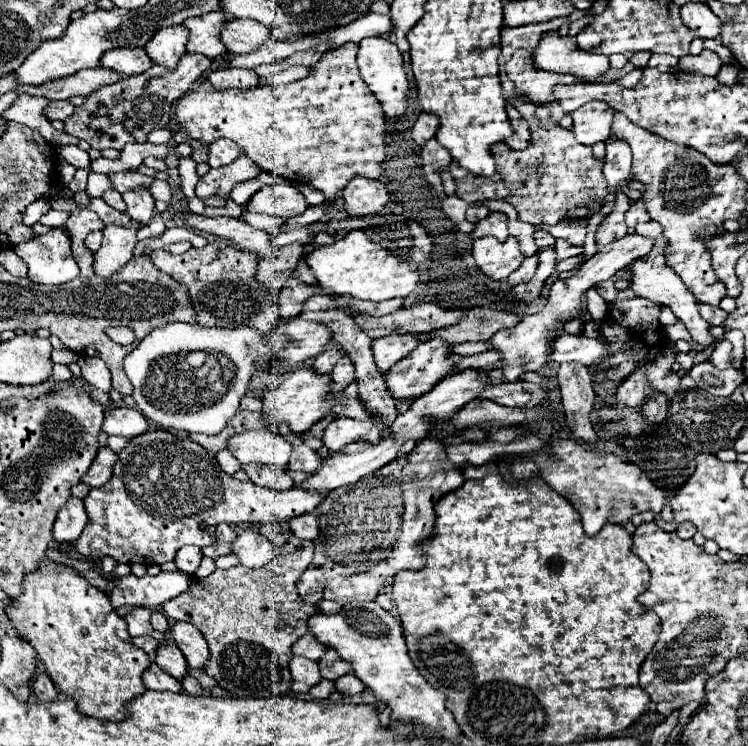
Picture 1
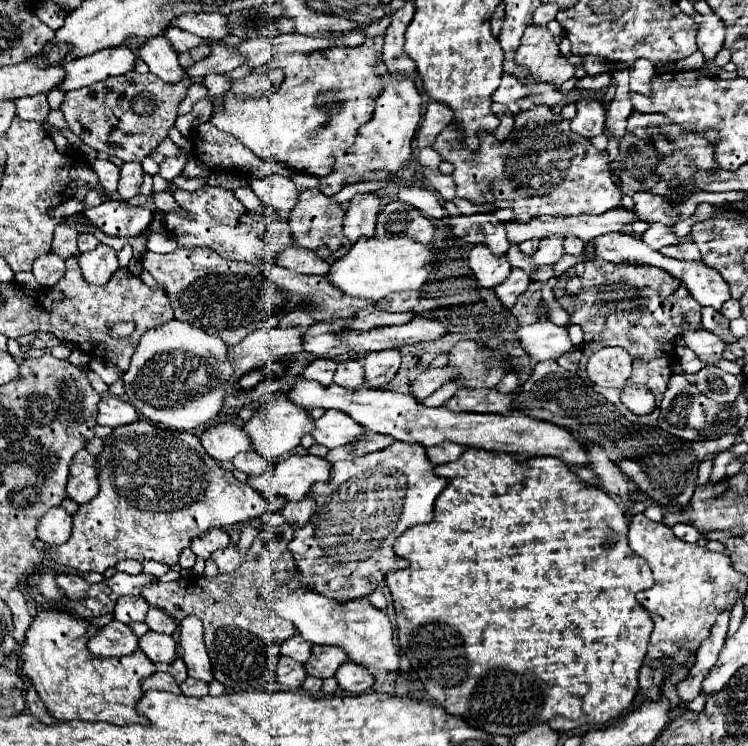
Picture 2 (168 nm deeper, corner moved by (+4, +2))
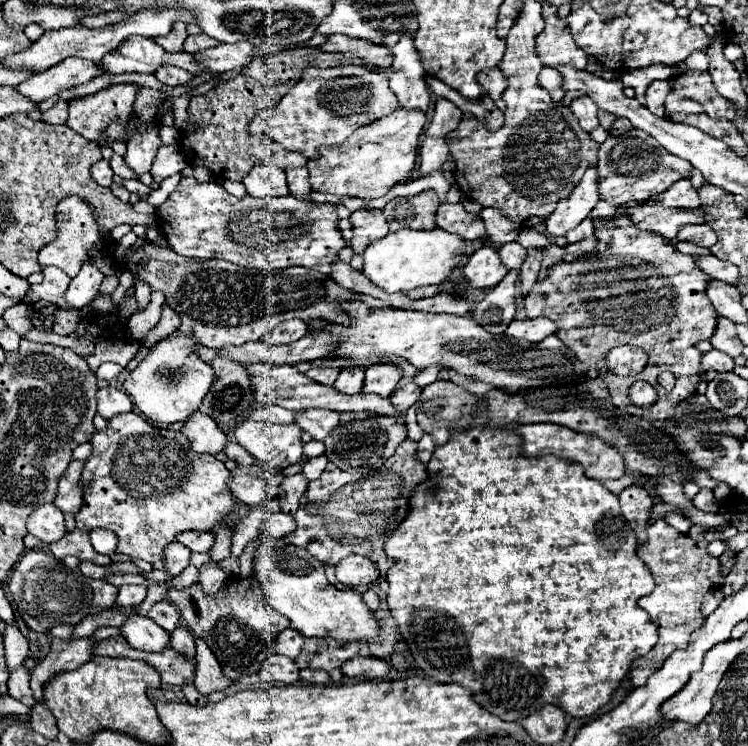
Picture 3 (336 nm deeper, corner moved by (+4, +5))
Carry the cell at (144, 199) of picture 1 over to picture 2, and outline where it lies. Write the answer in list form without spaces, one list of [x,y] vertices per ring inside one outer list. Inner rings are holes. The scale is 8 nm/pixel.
[[[127,162],[121,166],[121,178],[117,192],[121,194],[123,202],[129,202],[133,196],[139,194],[143,184],[143,168],[139,162]]]

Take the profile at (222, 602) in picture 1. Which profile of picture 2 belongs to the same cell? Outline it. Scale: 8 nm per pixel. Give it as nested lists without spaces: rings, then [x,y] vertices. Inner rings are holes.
[[[289,524],[271,528],[271,530],[261,530],[247,552],[245,564],[241,568],[237,568],[235,572],[217,574],[213,578],[187,576],[177,582],[157,582],[157,586],[149,586],[149,590],[145,590],[145,600],[151,606],[167,612],[175,620],[183,620],[183,618],[195,614],[203,622],[205,646],[207,646],[207,652],[209,652],[209,658],[213,664],[215,680],[221,682],[223,686],[227,686],[225,688],[227,692],[281,690],[281,684],[275,682],[275,668],[277,668],[277,662],[281,656],[279,648],[281,648],[283,640],[291,638],[297,632],[297,628],[289,620],[283,620],[277,616],[277,612],[273,610],[273,604],[271,604],[271,594],[279,588],[297,588],[299,586],[295,560],[293,560],[291,550],[287,548],[289,542],[293,540],[293,532],[295,532],[293,526],[289,526]]]

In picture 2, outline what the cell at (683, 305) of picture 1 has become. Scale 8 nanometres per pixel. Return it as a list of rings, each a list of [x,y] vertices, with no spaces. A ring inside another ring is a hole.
[[[683,324],[683,334],[681,334],[681,338],[685,340],[685,344],[687,344],[697,356],[703,356],[707,364],[717,362],[717,360],[721,358],[721,352],[725,350],[723,340],[721,340],[717,334],[705,330],[703,326],[695,330],[695,328],[691,328],[689,324]]]

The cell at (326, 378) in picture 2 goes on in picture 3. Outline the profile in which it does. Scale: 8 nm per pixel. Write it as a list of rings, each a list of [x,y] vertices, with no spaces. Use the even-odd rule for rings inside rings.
[[[311,367],[307,371],[307,377],[321,385],[333,385],[337,375],[339,375],[339,369],[327,369],[327,367]]]

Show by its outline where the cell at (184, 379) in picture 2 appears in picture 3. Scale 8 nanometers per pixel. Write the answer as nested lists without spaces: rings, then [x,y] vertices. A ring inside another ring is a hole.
[[[189,335],[167,337],[151,349],[137,369],[131,371],[131,375],[123,381],[123,389],[141,415],[161,425],[173,425],[183,423],[187,415],[199,409],[201,399],[213,383],[213,369],[197,357],[197,347],[197,341],[189,339]]]

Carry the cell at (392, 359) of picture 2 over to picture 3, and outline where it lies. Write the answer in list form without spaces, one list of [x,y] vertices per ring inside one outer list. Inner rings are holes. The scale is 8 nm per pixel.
[[[371,365],[365,371],[363,393],[375,393],[389,397],[401,379],[401,369],[397,365]]]

